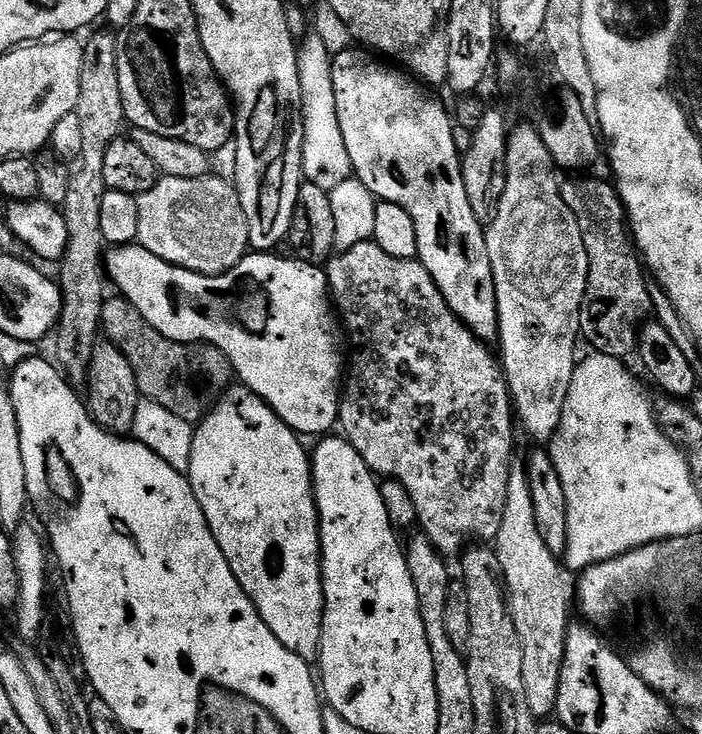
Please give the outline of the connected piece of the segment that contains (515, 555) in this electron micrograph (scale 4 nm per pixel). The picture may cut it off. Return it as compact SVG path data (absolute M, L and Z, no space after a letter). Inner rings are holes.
M520 462L513 463L512 473L510 474L510 486L506 486L506 494L504 495L504 513L502 514L502 522L498 526L498 534L494 541L494 550L498 554L498 562L502 562L502 574L504 575L504 583L508 586L508 605L512 611L514 618L514 626L520 635L520 641L524 647L522 654L522 682L526 686L526 702L530 705L530 710L538 718L548 718L555 713L556 703L558 702L558 690L560 689L560 671L562 670L562 662L564 661L564 643L568 637L568 625L570 617L568 615L574 612L574 584L570 579L569 573L566 571L565 565L552 553L550 546L546 546L546 542L542 542L540 531L534 519L534 501L530 498L530 482L525 465Z

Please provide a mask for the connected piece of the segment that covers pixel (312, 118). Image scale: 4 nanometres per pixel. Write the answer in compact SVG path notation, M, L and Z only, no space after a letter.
M314 34L307 35L298 48L300 70L300 93L302 94L302 110L304 111L304 175L309 184L317 184L331 190L338 182L346 182L353 175L350 154L346 154L346 142L342 138L342 126L338 122L338 106L334 90L334 74L332 73L333 53L326 50L322 38Z

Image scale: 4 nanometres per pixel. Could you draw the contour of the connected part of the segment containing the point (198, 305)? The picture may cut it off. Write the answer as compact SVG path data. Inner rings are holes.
M125 246L113 247L107 253L106 267L108 269L109 281L114 285L115 291L117 288L120 291L117 293L123 299L129 300L134 306L134 310L138 310L138 314L142 314L142 318L146 318L146 322L150 322L150 326L154 326L154 330L158 330L158 334L162 334L174 342L182 342L183 344L212 344L215 348L221 348L226 354L228 361L231 362L233 373L238 377L239 383L243 387L249 388L254 394L261 396L276 411L278 418L282 418L282 422L286 422L286 426L290 426L300 436L307 436L306 434L324 436L331 433L337 427L340 419L340 398L342 395L340 336L342 340L342 328L338 323L338 316L334 311L333 301L330 299L330 289L325 269L315 264L305 264L303 260L295 258L287 260L284 256L276 255L280 254L249 254L238 262L238 266L231 268L229 272L224 272L220 276L207 276L201 272L174 266L170 262L150 254L150 250L145 248Z

